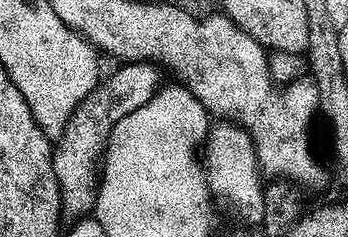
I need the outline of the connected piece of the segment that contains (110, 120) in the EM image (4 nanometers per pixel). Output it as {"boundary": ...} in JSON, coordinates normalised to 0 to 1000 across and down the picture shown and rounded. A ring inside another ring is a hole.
{"boundary":[[[359,266],[339,283],[348,287],[328,316],[302,316],[279,367],[224,439],[213,473],[204,477],[178,570],[158,591],[152,709],[167,797],[175,806],[175,886],[190,911],[233,916],[270,886],[284,785],[284,726],[296,705],[302,620],[313,608],[325,536],[345,502],[365,494],[365,477],[376,477],[388,460],[399,460],[399,443],[434,426],[434,409],[466,363],[468,338],[460,316],[466,304],[437,266]]]}

